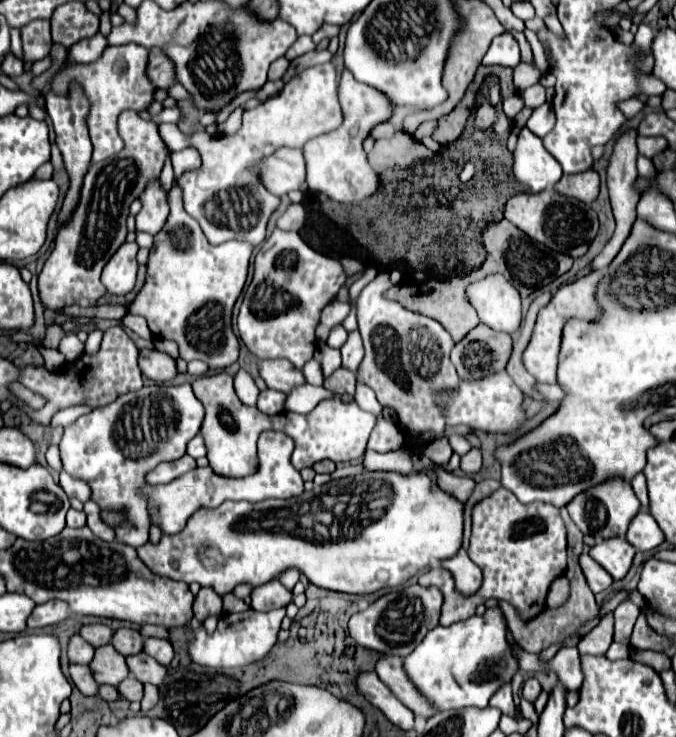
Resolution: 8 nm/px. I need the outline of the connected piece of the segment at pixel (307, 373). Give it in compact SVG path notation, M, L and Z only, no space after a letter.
M308 361L306 365L304 365L304 377L306 377L306 381L308 383L312 383L312 385L316 385L316 387L320 387L322 383L324 383L324 375L322 375L322 369L320 369L320 363L318 361Z

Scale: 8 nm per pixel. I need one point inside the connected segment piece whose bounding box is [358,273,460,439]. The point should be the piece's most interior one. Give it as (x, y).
(407, 360)

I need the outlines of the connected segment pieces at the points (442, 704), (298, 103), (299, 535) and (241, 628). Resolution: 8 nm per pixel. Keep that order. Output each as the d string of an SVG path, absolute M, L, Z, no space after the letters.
M488 609L484 617L470 617L468 621L454 623L450 627L438 625L424 641L404 659L404 669L410 681L434 703L438 711L464 709L464 707L488 707L496 687L518 671L518 663L512 657L506 643L506 621L502 611Z
M322 63L294 75L282 93L266 103L244 111L242 127L232 135L210 139L208 135L192 135L192 145L202 147L202 167L184 173L178 183L184 191L184 209L192 215L208 241L220 245L230 239L260 245L266 239L266 227L272 213L280 207L280 197L266 191L254 165L280 147L302 149L312 137L330 133L342 123L342 107L338 101L338 71L334 63Z
M362 473L362 475L354 475L354 477L344 477L344 479L336 479L330 481L326 485L312 489L312 491L304 491L300 497L292 497L292 499L266 499L260 503L250 503L250 501L226 501L220 507L216 507L214 511L198 511L190 517L188 525L184 527L184 531L168 537L162 535L162 541L158 545L146 543L144 547L136 549L138 557L156 573L162 577L170 577L174 581L184 581L184 583L200 583L202 587L212 587L218 595L224 595L228 591L232 591L238 583L250 583L252 587L256 585L264 585L270 579L278 577L282 571L296 567L300 569L308 581L312 585L324 587L324 589L332 589L332 591L342 591L342 593L352 593L352 595L364 595L364 593L374 593L386 587L398 587L404 585L410 577L414 577L418 571L426 569L434 559L448 559L452 555L458 553L462 545L462 503L456 501L454 497L446 495L442 489L432 489L432 483L426 475L420 473L412 473L408 477L398 475L398 473Z
M254 609L242 611L242 613L224 613L220 615L220 621L214 633L208 633L204 627L194 631L192 639L188 641L188 655L192 663L202 667L246 667L246 665L258 663L278 643L278 631L280 631L284 613L286 609L276 609L268 613L260 613Z

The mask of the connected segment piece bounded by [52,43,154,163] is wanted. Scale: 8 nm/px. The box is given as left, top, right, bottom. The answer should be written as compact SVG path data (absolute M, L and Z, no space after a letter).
M128 43L122 47L106 47L104 55L96 63L70 65L54 77L54 85L52 85L54 91L64 93L70 79L76 79L78 83L82 83L82 87L92 103L90 117L88 117L88 129L90 129L90 139L94 145L94 153L92 153L94 163L120 153L124 147L124 141L118 135L118 115L128 109L142 111L152 101L154 87L146 79L146 73L144 73L146 63L148 63L148 49L144 49L136 43Z

